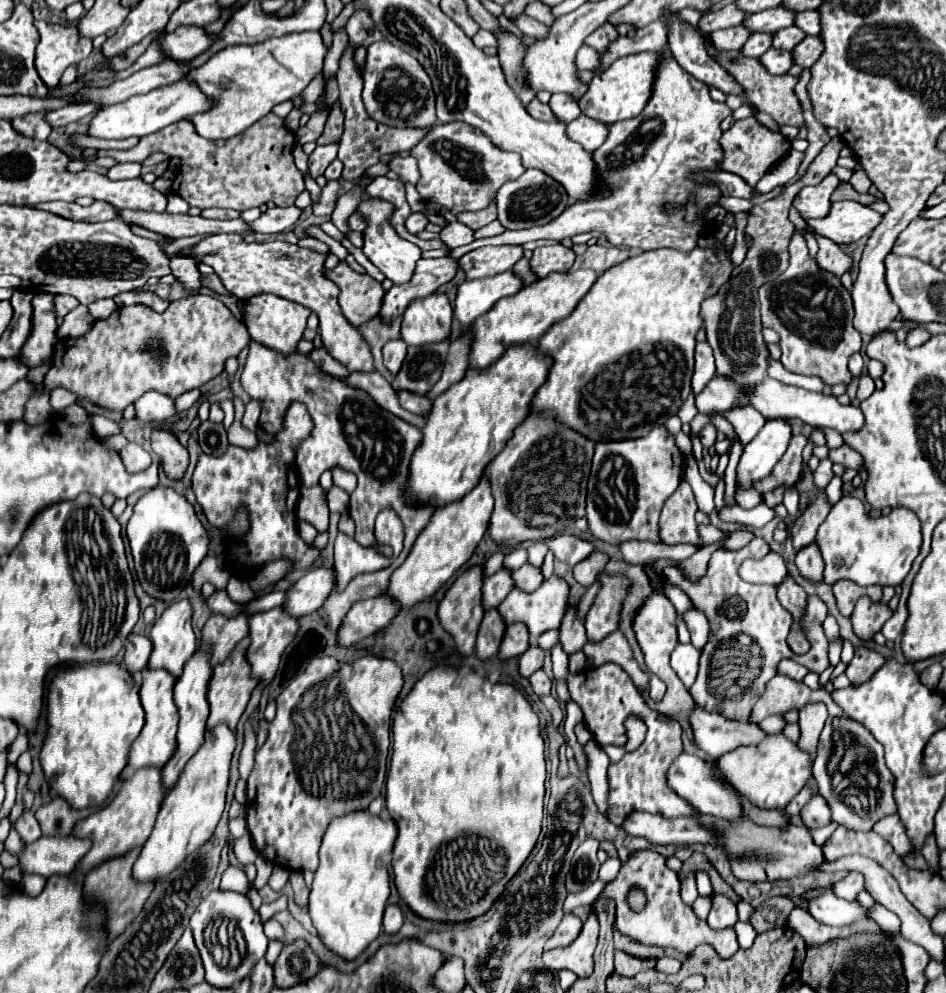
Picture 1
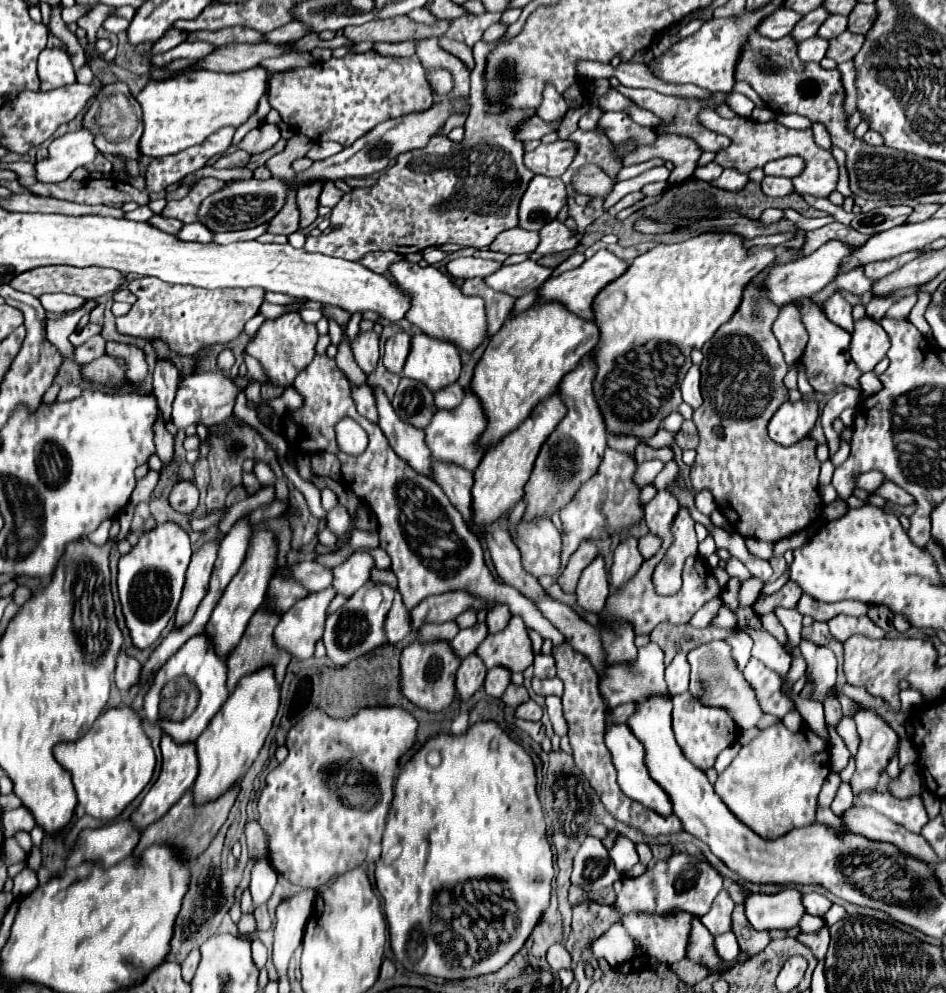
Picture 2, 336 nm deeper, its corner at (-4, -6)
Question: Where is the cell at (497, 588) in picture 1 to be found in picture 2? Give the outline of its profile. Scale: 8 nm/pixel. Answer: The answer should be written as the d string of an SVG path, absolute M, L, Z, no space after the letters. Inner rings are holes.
M483 621L483 623L477 623L475 627L467 627L467 629L463 629L463 631L459 631L455 637L453 637L453 641L451 641L451 647L453 647L453 651L459 655L459 657L467 657L469 653L473 653L477 647L479 647L479 643L487 637L487 623Z

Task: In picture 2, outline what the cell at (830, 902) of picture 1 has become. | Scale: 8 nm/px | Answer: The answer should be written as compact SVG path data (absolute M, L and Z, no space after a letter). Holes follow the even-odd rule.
M785 887L779 893L753 893L745 901L745 913L749 923L757 929L793 929L805 915L801 903L801 893L797 889Z

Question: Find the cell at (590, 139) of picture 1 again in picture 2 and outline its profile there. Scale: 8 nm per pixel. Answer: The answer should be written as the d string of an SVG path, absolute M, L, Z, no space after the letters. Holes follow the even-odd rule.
M557 139L555 143L549 145L541 143L535 151L525 153L525 165L537 175L561 177L575 159L575 155L577 155L577 145L573 145L573 141Z

